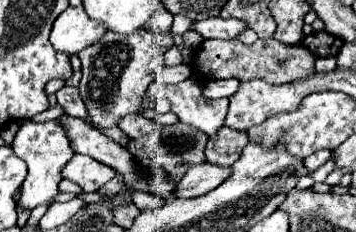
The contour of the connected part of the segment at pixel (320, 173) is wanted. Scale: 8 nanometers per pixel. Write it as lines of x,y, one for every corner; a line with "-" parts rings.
331,154
331,158
321,166
321,168
317,168
313,174
311,174
311,178
315,180
315,182
325,182
325,178
335,170
335,162
333,162
333,158
335,158
335,154

